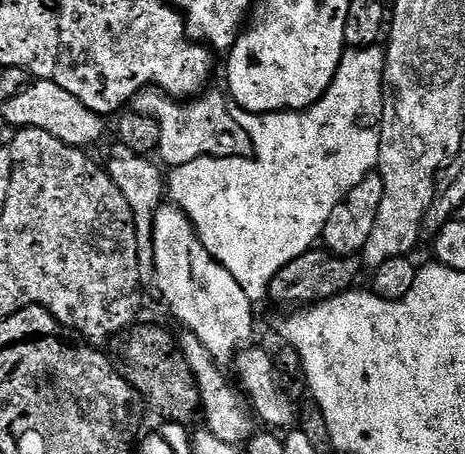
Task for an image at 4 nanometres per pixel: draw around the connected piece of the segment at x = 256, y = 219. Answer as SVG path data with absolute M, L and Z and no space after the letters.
M380 44L372 45L366 49L346 48L345 53L341 56L339 67L335 71L335 79L331 83L331 87L327 87L325 94L309 109L286 111L284 113L252 113L243 107L239 107L239 103L235 103L232 100L229 101L231 119L235 119L235 123L239 123L239 127L243 127L243 131L247 131L255 150L255 156L200 157L191 163L183 163L176 166L168 174L167 193L171 198L172 204L180 208L189 217L199 240L203 243L203 247L231 273L232 278L239 283L239 286L243 287L243 292L250 301L260 303L261 300L264 302L268 298L271 279L275 279L275 275L279 275L279 271L283 271L283 267L287 267L287 263L291 263L291 259L299 259L304 253L308 253L310 249L318 244L319 234L324 230L331 211L335 211L335 207L351 191L351 187L355 187L358 183L363 183L363 179L374 172L379 159L381 120L383 119L383 107L385 104L387 104L385 49Z

